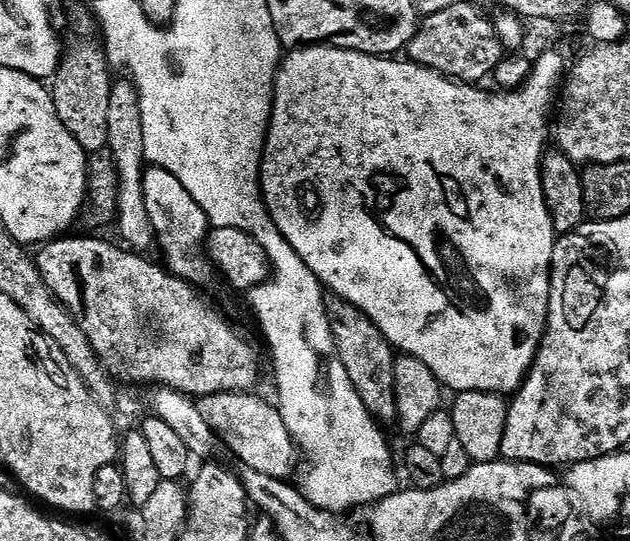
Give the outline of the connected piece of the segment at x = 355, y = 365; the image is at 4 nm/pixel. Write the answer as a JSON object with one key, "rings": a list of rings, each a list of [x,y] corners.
{"rings":[[[333,296],[328,299],[327,309],[333,339],[337,345],[337,358],[347,368],[347,376],[351,376],[351,384],[355,384],[355,392],[359,392],[359,400],[367,408],[367,412],[378,423],[396,423],[397,416],[397,377],[393,371],[395,351],[389,341],[375,328],[375,324],[359,308],[355,308],[342,298]]]}

